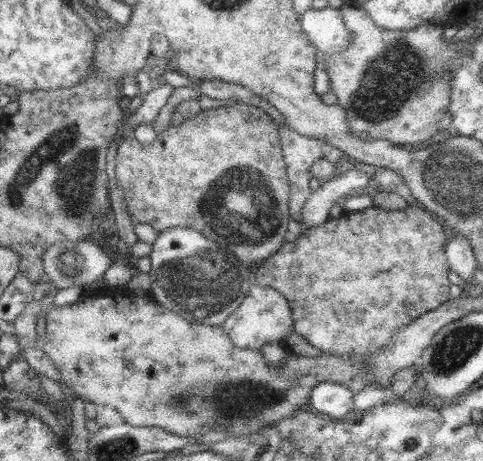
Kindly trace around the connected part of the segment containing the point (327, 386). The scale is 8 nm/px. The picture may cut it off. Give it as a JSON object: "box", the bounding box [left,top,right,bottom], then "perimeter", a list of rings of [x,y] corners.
{"box":[309,381,355,420],"perimeter":[[[323,381],[312,390],[309,408],[316,413],[342,420],[355,409],[355,394],[341,383]]]}

